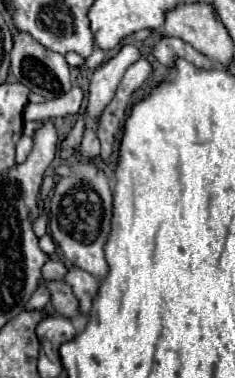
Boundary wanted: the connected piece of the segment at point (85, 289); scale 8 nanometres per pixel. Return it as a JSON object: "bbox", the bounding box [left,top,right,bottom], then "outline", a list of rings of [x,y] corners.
{"bbox":[63,269,99,315],"outline":[[[67,269],[67,273],[65,273],[65,277],[63,277],[63,281],[73,289],[73,295],[77,297],[77,301],[79,301],[79,311],[81,311],[81,315],[89,315],[89,309],[91,309],[91,299],[93,299],[93,295],[97,293],[97,289],[99,289],[99,279],[97,277],[93,277],[93,275],[89,275],[87,271],[83,271],[83,269]]]}

